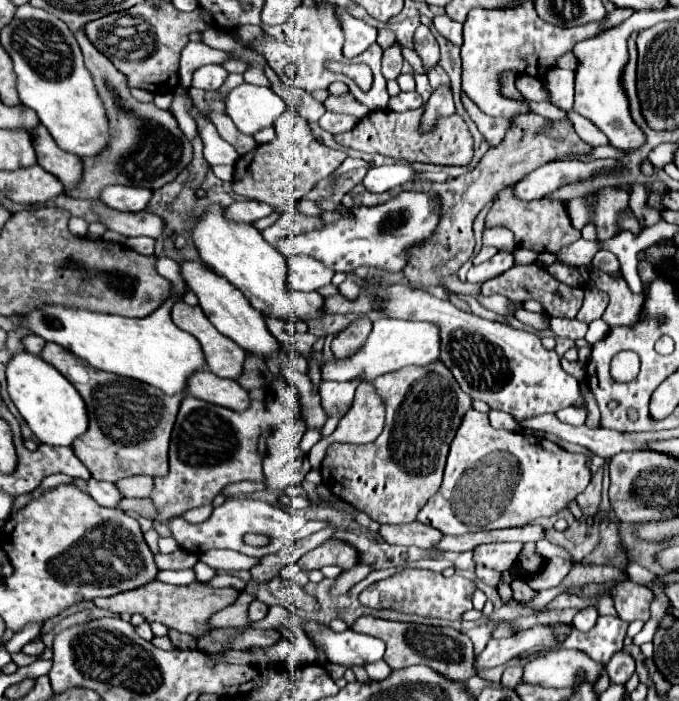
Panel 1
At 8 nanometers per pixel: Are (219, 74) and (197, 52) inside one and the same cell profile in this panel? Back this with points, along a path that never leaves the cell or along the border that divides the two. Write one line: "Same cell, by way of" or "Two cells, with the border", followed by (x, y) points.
Two cells, with the border (192, 87), (192, 77), (198, 68), (211, 64), (223, 65)

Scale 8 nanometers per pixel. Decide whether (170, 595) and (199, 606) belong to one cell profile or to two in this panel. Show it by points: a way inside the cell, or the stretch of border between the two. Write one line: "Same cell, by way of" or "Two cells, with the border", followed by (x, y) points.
Same cell, by way of (185, 595)

